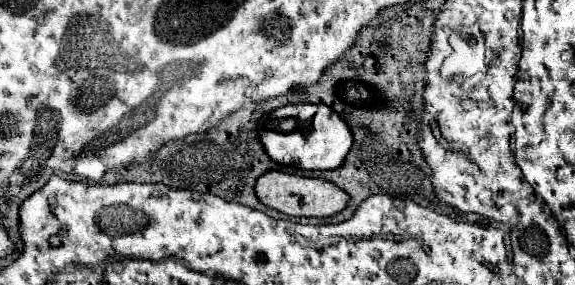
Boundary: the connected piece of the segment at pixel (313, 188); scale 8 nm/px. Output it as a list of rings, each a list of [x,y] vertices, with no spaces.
[[[283,170],[265,172],[255,184],[255,192],[265,206],[279,210],[283,214],[289,214],[289,216],[297,216],[297,218],[301,218],[301,216],[317,216],[317,218],[333,216],[333,214],[339,214],[341,210],[345,210],[351,200],[347,196],[347,192],[343,192],[343,188],[339,188],[337,184],[331,184],[329,180],[307,178],[307,176],[289,174]]]

